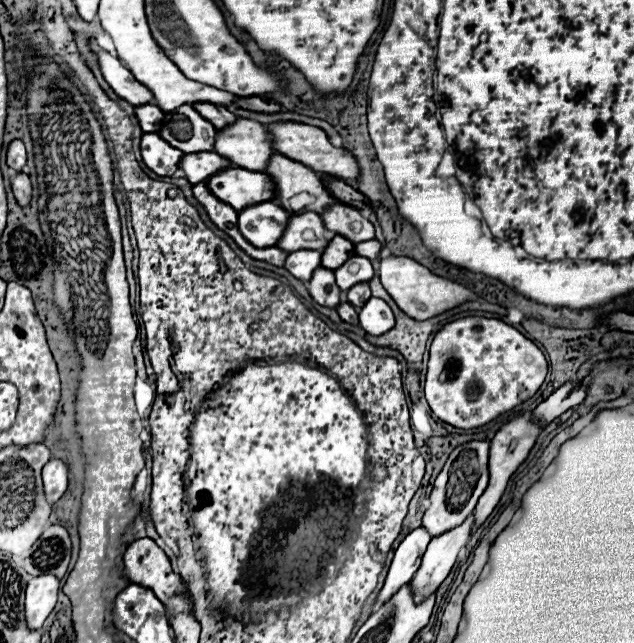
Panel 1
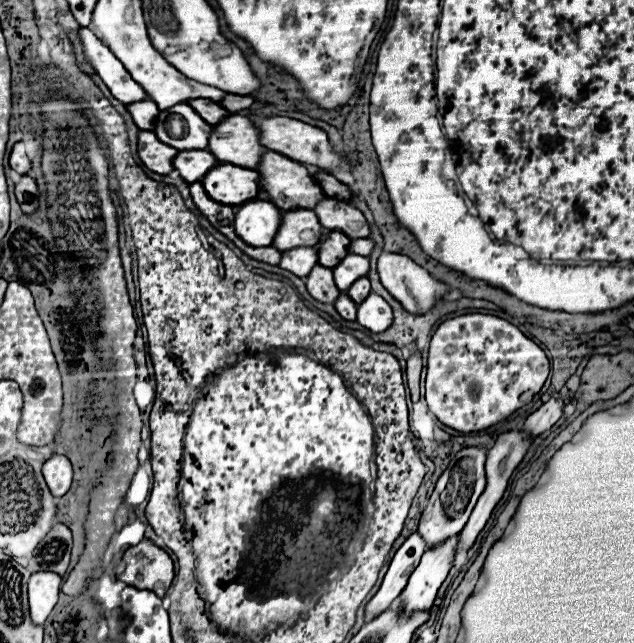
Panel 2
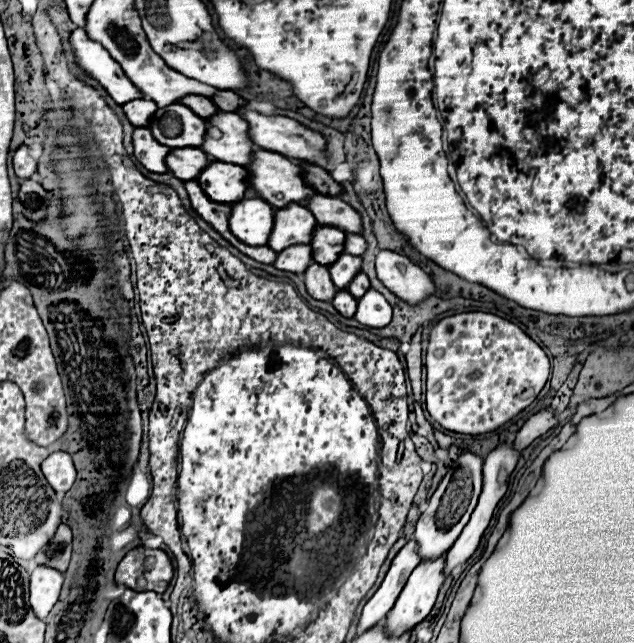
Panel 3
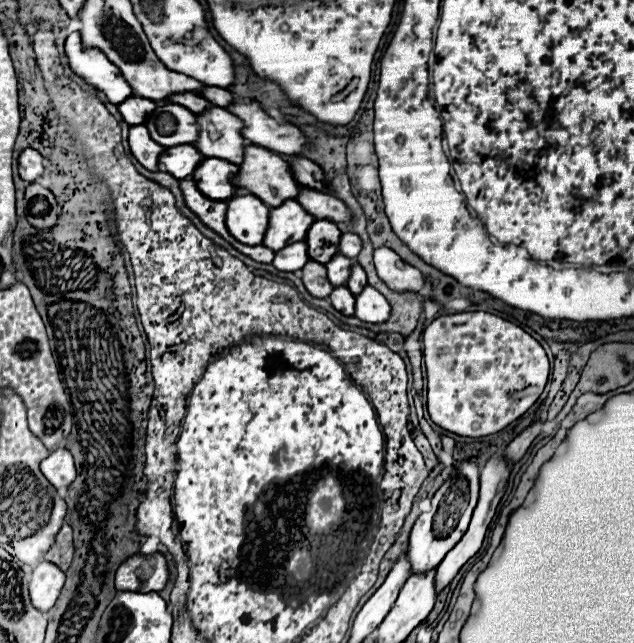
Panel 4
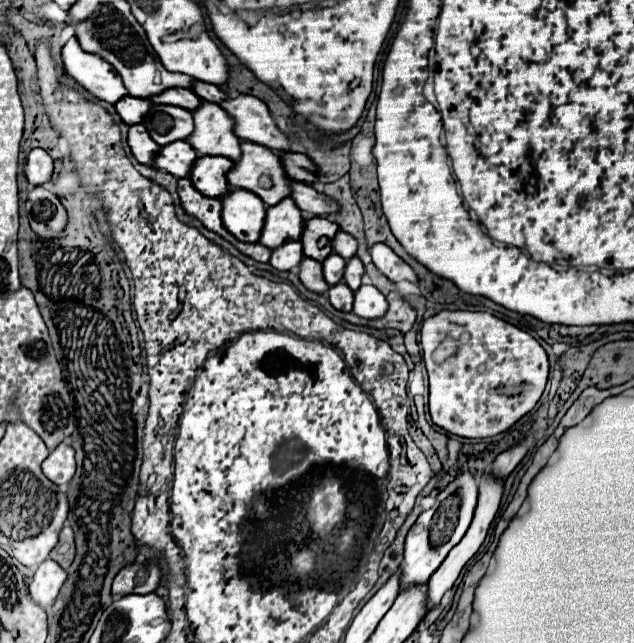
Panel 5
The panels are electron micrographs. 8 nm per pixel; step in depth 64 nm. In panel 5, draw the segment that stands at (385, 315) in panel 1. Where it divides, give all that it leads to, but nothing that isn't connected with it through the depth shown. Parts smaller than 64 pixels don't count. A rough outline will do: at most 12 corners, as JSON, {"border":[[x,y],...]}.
{"border":[[362,284],[354,292],[354,314],[384,316],[384,298],[374,286]]}

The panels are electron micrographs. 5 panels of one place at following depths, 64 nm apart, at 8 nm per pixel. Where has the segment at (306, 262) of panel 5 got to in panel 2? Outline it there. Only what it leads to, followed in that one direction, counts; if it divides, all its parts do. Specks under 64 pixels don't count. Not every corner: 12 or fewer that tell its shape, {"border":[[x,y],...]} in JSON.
{"border":[[314,266],[306,278],[310,296],[336,302],[340,290],[332,270]]}

